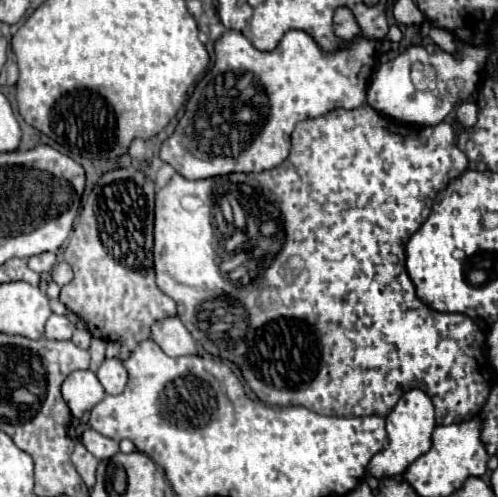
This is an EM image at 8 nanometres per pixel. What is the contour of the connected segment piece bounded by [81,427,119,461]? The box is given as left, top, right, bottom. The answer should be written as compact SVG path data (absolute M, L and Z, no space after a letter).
M87 427L87 429L83 431L81 441L83 441L83 445L85 445L99 461L101 461L101 459L107 459L107 457L111 457L111 455L115 455L115 453L119 451L119 447L117 447L117 443L115 443L113 439L101 435L99 431L95 431L95 429L91 429L91 427Z

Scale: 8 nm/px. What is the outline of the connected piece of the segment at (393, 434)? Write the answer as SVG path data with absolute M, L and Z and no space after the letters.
M411 389L407 391L395 409L387 415L387 435L389 435L389 447L379 451L371 463L369 463L369 475L375 479L385 479L385 477L395 477L403 475L407 467L427 453L431 449L431 433L435 429L435 411L431 399L421 391L421 389Z

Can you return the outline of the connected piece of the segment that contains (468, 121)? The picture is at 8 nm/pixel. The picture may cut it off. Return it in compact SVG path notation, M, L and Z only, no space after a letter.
M461 103L457 107L457 119L465 129L471 129L471 125L475 125L475 121L477 121L477 105L475 103Z

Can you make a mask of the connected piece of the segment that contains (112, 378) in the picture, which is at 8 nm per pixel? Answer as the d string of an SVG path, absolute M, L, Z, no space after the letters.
M115 357L115 359L105 359L103 361L103 365L97 371L97 377L99 377L105 393L117 395L117 393L121 393L125 389L129 375L127 375L121 359Z

